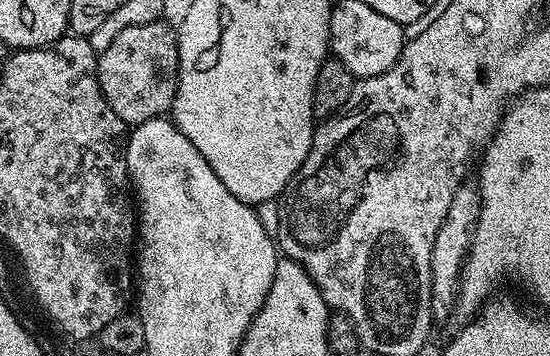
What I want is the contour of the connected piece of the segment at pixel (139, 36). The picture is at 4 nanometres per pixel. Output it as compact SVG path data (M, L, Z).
M162 20L151 24L139 24L135 28L123 28L111 48L100 51L97 59L99 88L111 104L115 116L132 128L152 118L168 115L177 95L179 48L177 30Z

